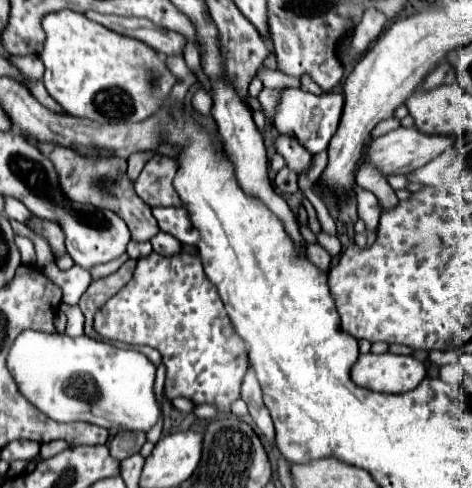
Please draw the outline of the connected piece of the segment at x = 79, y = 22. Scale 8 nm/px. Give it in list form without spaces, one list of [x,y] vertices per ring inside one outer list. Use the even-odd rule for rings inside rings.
[[[69,9],[59,13],[49,13],[41,21],[45,31],[45,45],[39,53],[39,59],[45,65],[45,87],[49,95],[65,109],[65,113],[73,117],[91,119],[97,123],[139,123],[145,121],[149,115],[157,113],[163,105],[163,99],[171,93],[171,87],[175,85],[175,77],[169,73],[165,63],[159,59],[159,53],[147,47],[145,43],[121,37],[115,31],[109,31],[107,27],[89,21],[81,13],[73,13]],[[149,73],[161,75],[159,91],[155,91],[153,83],[149,83]]]

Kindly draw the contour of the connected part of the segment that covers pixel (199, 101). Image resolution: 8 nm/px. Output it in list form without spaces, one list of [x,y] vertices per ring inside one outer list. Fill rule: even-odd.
[[[205,89],[195,91],[195,95],[192,97],[192,106],[198,113],[202,115],[210,115],[212,105],[212,98]]]

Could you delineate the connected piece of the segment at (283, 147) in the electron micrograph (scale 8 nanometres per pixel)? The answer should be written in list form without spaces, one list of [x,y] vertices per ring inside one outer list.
[[[279,133],[275,137],[275,151],[281,153],[283,159],[285,159],[285,163],[287,163],[287,167],[293,169],[293,171],[297,171],[297,173],[305,171],[307,165],[311,163],[311,153],[305,147],[301,147],[297,143],[297,139],[293,139],[291,135]]]

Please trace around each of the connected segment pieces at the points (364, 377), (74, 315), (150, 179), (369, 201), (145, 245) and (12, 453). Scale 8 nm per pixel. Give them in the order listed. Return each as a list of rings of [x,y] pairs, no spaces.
[[[367,353],[357,359],[351,379],[365,389],[379,393],[407,393],[413,391],[427,377],[423,361],[411,355],[395,353]]]
[[[61,303],[59,309],[67,315],[67,329],[65,329],[65,333],[69,337],[81,337],[83,335],[83,313],[81,313],[81,309],[77,305],[69,307],[65,303]]]
[[[165,155],[151,157],[135,181],[137,195],[151,207],[157,207],[157,205],[179,207],[181,201],[173,187],[175,171],[177,171],[177,163],[171,157],[165,157]]]
[[[357,187],[357,207],[359,207],[359,219],[365,221],[366,230],[376,231],[381,207],[377,197],[370,191]]]
[[[131,241],[131,243],[127,245],[127,255],[129,255],[131,259],[141,259],[141,257],[149,255],[151,251],[153,251],[153,249],[151,249],[151,243],[149,243],[149,241],[143,241],[143,243]]]
[[[17,439],[13,440],[1,449],[1,459],[7,463],[13,463],[17,459],[35,459],[40,452],[40,444],[32,440]]]

